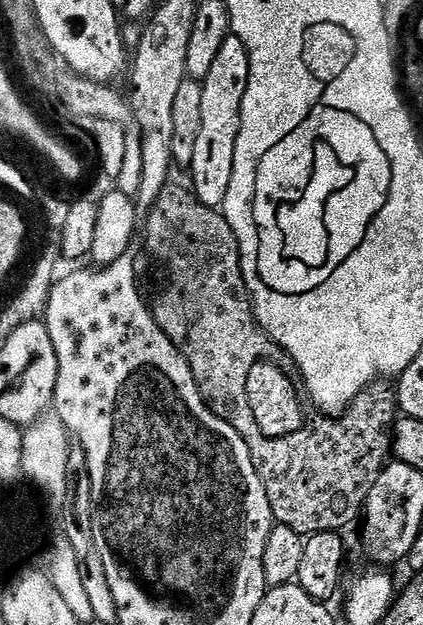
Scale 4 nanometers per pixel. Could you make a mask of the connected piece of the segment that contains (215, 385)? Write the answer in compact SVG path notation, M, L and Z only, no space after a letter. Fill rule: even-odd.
M171 182L166 185L164 190L160 190L160 194L156 198L155 204L151 210L144 217L146 223L146 248L150 252L154 252L154 256L158 259L158 264L162 267L162 272L166 275L166 281L163 282L163 292L155 298L154 304L152 300L152 315L154 321L160 326L160 330L164 330L164 334L176 346L176 350L180 350L180 354L188 362L188 366L194 375L196 386L200 390L200 394L206 399L206 405L209 406L219 416L224 418L224 422L228 422L232 426L232 430L236 430L236 434L240 434L240 438L244 438L245 445L248 446L249 458L252 459L252 464L256 468L257 474L260 475L260 480L264 482L265 494L268 495L269 506L272 508L274 521L277 525L288 527L289 530L294 530L296 534L303 538L308 536L315 536L316 534L326 532L341 533L342 528L346 528L354 519L363 515L366 506L366 496L372 490L372 486L376 482L376 478L382 469L388 463L388 457L392 452L391 432L398 412L398 402L396 399L396 392L393 387L390 388L389 383L375 382L369 384L352 403L346 407L345 412L339 417L318 416L316 420L312 419L305 423L304 426L290 435L284 435L278 438L270 438L264 436L256 419L253 418L252 407L248 402L248 391L245 390L245 384L248 382L249 371L252 370L265 356L266 351L272 348L271 341L268 339L262 327L258 325L258 319L254 317L254 306L250 298L250 292L246 288L244 282L244 274L242 273L242 259L240 258L240 246L236 242L236 234L232 230L232 226L228 226L225 215L217 208L209 208L204 206L204 202L200 202L197 196L189 187L186 188L177 182Z

